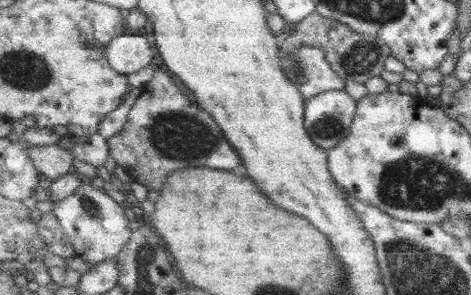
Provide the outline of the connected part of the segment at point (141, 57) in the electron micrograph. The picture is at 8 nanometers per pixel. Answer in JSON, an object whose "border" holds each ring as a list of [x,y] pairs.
{"border":[[[120,35],[105,48],[106,57],[114,70],[129,75],[149,68],[154,60],[152,44],[144,35]]]}

